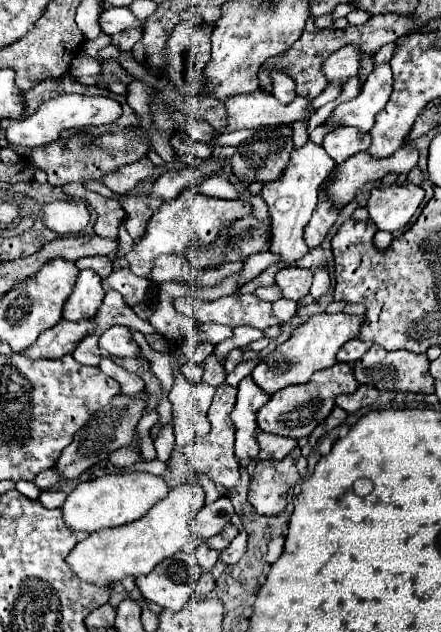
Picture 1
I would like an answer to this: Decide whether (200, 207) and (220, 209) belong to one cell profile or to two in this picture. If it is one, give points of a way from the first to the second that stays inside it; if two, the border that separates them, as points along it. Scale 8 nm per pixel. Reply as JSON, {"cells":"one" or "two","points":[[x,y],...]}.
{"cells":"one","points":[[211,216]]}

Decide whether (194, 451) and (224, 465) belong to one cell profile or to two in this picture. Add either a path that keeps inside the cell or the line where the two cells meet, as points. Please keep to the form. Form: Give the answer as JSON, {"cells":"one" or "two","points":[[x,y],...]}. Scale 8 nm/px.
{"cells":"one","points":[[222,465]]}

